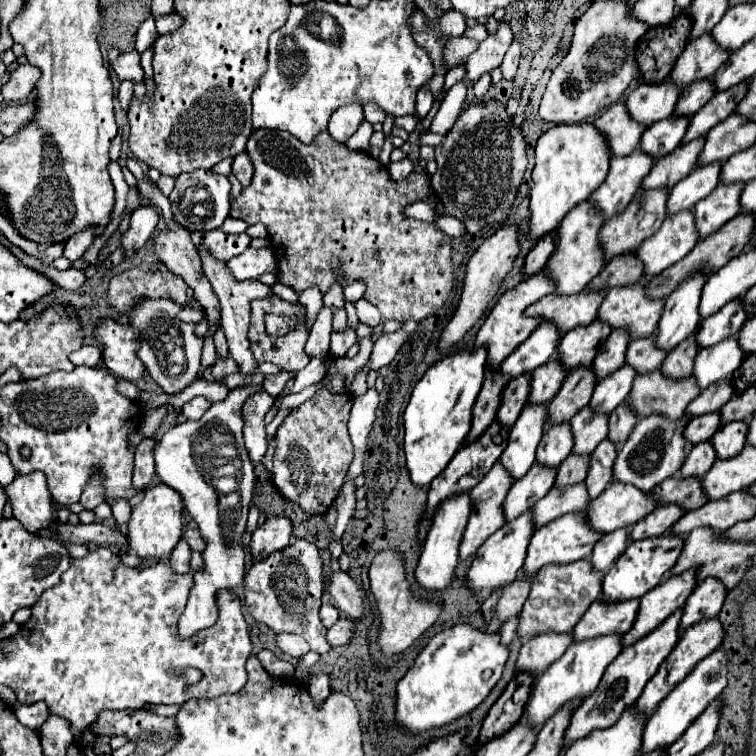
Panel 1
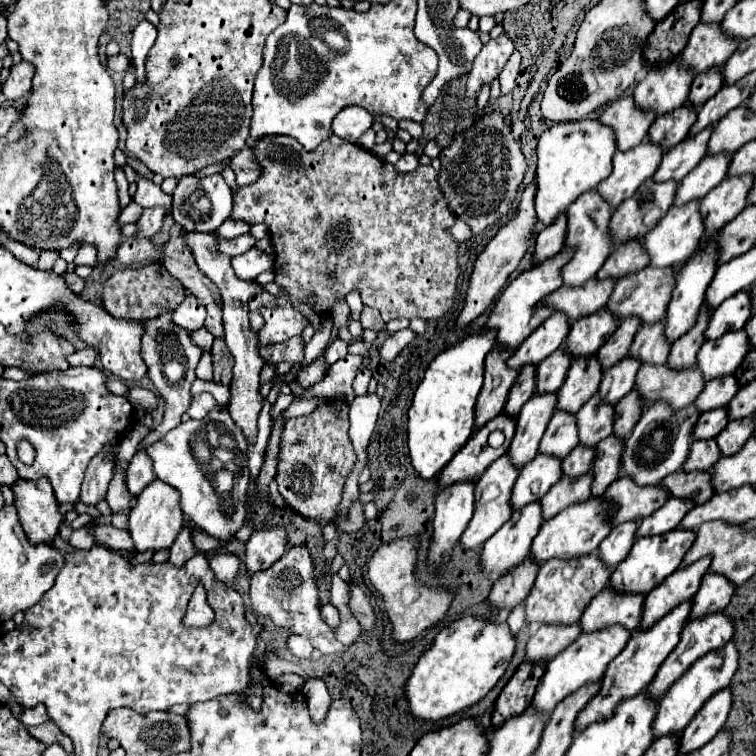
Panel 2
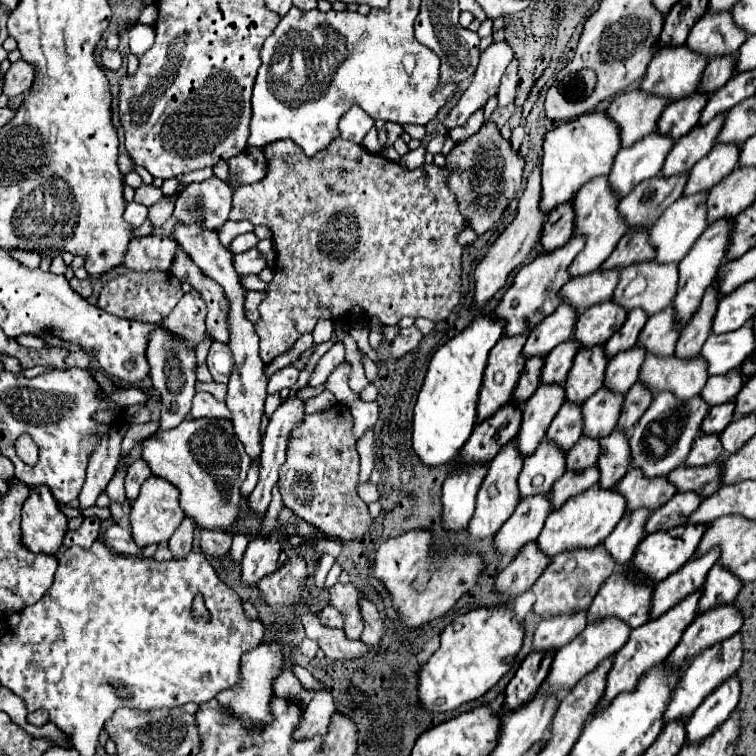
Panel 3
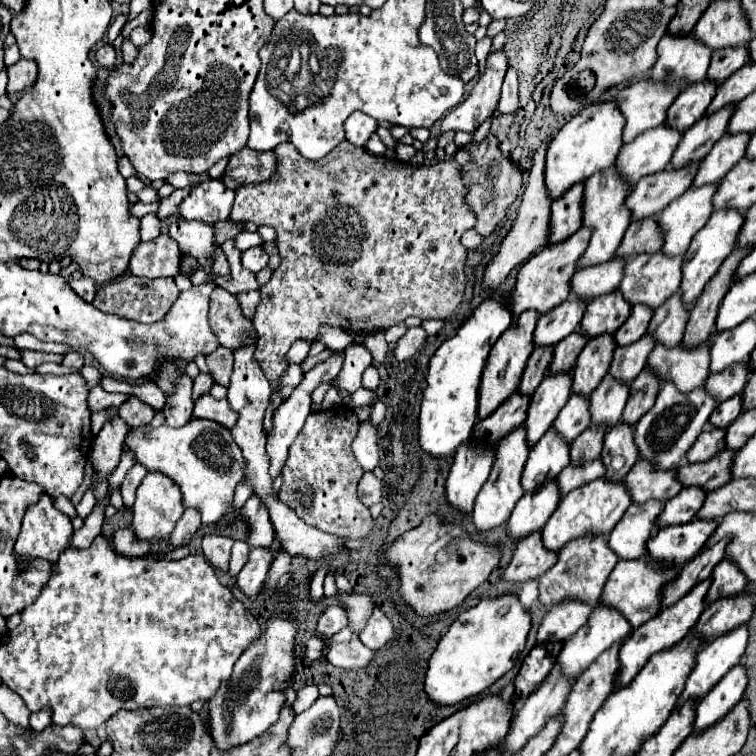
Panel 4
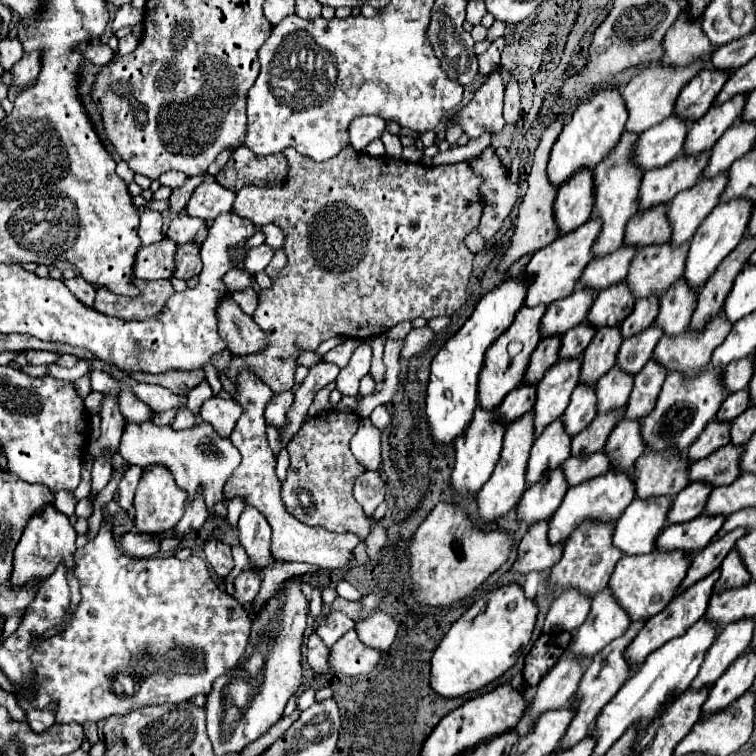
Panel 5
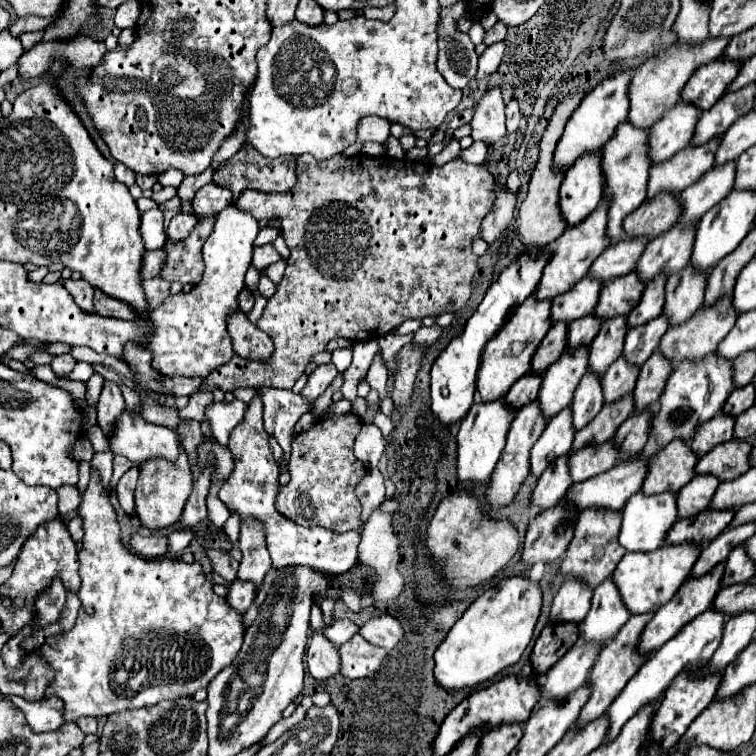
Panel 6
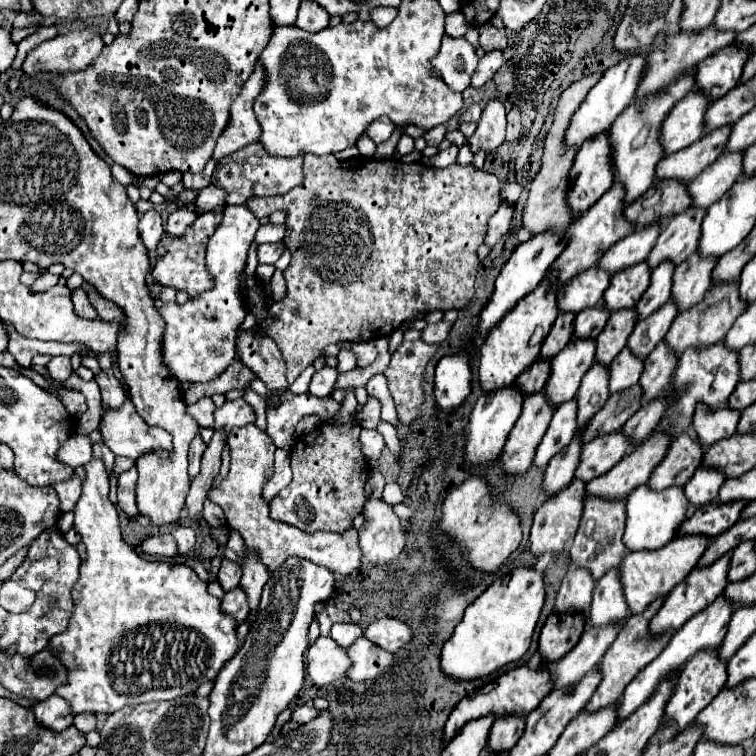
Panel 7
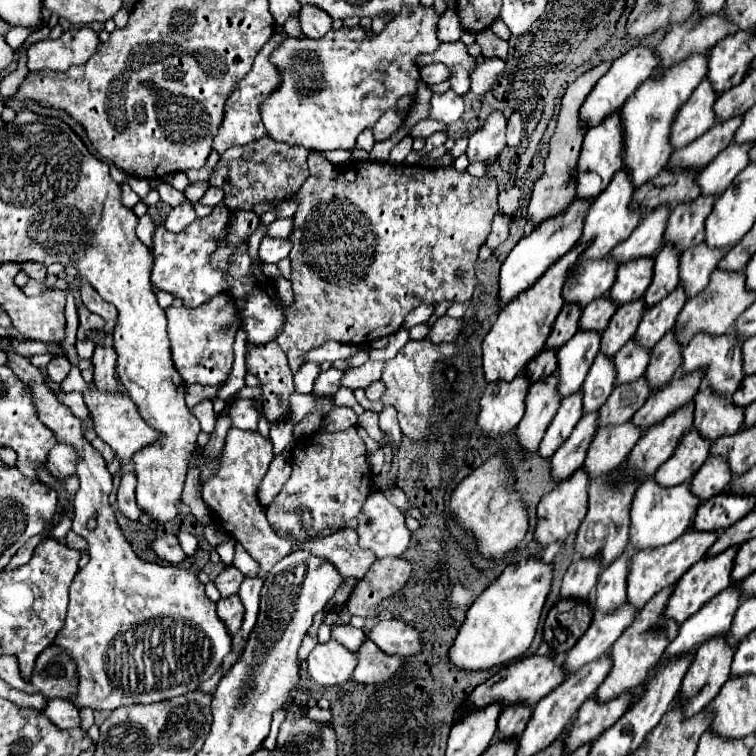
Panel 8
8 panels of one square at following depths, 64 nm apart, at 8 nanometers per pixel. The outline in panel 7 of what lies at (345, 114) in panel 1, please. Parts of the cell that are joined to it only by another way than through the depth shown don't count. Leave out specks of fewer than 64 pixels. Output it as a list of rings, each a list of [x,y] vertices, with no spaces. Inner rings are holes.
[[[380,116],[380,120],[374,120],[374,122],[368,126],[366,134],[368,134],[376,144],[380,144],[380,142],[384,142],[384,140],[390,138],[394,126],[396,126],[396,124],[394,124],[388,116]]]

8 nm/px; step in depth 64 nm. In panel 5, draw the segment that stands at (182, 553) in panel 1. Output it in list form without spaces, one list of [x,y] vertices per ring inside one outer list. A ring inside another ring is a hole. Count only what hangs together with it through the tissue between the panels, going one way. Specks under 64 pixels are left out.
[[[198,492],[196,498],[186,504],[186,512],[180,518],[180,522],[176,524],[176,534],[184,536],[184,534],[188,534],[192,530],[198,530],[206,522],[206,518],[208,518],[208,508],[204,504],[202,494]]]

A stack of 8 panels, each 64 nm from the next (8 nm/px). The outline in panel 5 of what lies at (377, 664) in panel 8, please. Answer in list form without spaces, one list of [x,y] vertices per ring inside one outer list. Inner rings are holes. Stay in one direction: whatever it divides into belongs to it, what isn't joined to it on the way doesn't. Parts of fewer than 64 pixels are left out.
[[[352,630],[332,646],[332,668],[346,676],[362,676],[376,668],[382,654],[382,650],[362,644],[356,630]]]

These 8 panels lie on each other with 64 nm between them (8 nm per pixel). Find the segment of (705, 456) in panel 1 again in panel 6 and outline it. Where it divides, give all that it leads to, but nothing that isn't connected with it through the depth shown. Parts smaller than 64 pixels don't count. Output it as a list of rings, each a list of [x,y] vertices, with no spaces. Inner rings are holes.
[[[718,414],[712,420],[708,420],[704,424],[698,424],[696,434],[690,440],[692,450],[698,456],[704,456],[704,452],[712,450],[716,444],[722,444],[722,442],[732,440],[732,436],[734,436],[734,422],[736,422],[734,416]]]

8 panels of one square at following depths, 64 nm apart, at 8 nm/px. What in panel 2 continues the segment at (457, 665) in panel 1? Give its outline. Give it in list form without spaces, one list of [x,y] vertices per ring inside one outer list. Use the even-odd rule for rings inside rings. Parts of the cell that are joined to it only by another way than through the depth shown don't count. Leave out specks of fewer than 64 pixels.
[[[464,616],[464,618],[450,622],[446,628],[440,630],[440,634],[434,640],[432,650],[428,650],[418,660],[412,676],[408,678],[406,696],[408,696],[408,706],[410,706],[412,716],[416,716],[420,720],[442,720],[442,718],[448,718],[448,716],[476,704],[502,678],[502,674],[506,672],[506,668],[514,656],[514,650],[516,650],[516,636],[506,622],[494,624],[494,622],[478,618],[478,616]]]

